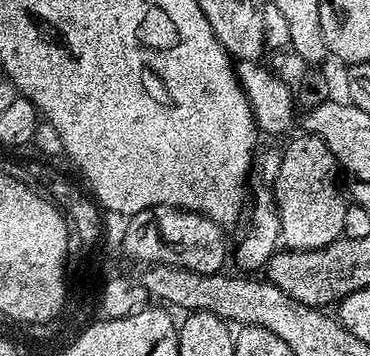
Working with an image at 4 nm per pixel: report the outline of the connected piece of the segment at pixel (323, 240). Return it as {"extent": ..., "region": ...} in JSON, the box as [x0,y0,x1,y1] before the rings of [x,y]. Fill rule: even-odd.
{"extent":[274,132,346,250],"region":[[[300,132],[300,135],[289,144],[284,150],[284,155],[280,158],[280,167],[276,170],[276,184],[274,183],[274,193],[276,207],[280,213],[280,236],[279,241],[289,250],[314,250],[326,248],[332,241],[339,240],[344,233],[344,221],[346,220],[346,199],[340,195],[340,182],[336,179],[338,175],[338,163],[336,157],[330,152],[330,148],[320,139],[318,134]]]}

